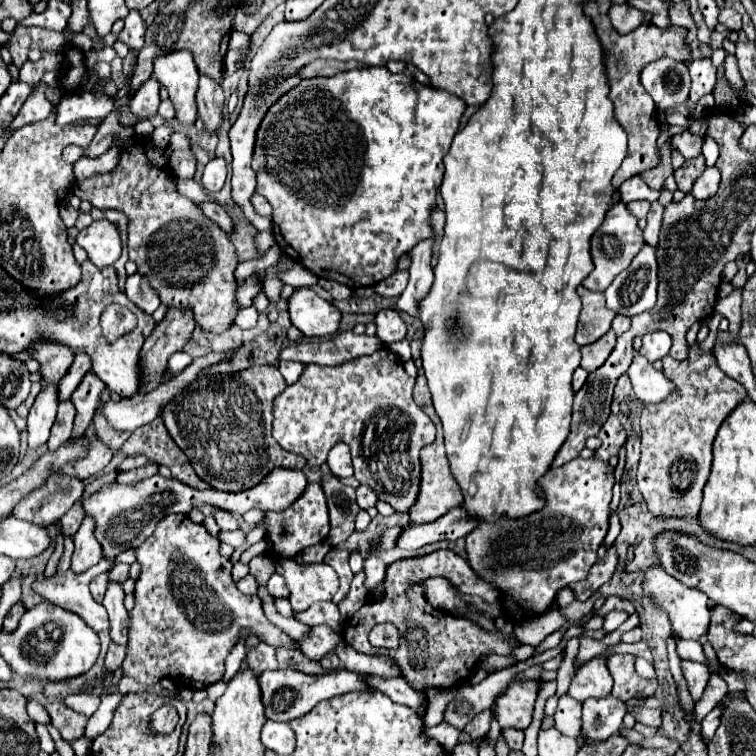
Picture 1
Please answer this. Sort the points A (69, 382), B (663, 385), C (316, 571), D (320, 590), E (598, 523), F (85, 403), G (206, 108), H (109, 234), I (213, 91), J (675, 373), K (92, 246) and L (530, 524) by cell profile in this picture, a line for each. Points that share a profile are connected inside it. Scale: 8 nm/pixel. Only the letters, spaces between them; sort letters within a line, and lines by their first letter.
A
B
C D
E L
F
G I
H K
J

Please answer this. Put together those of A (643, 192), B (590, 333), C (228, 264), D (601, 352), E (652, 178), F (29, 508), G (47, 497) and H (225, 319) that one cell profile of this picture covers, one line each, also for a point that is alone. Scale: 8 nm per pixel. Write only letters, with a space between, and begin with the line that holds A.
A
B
C H
D
E
F G

